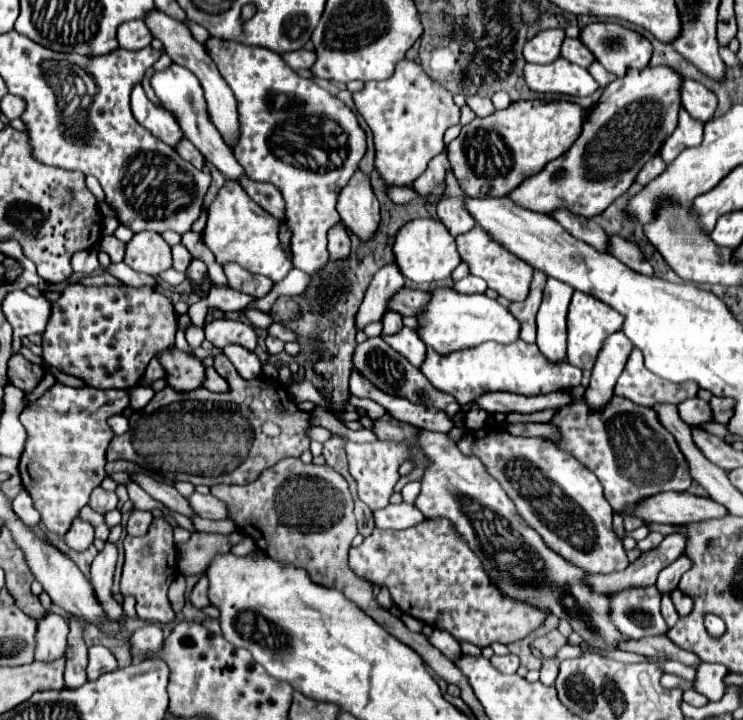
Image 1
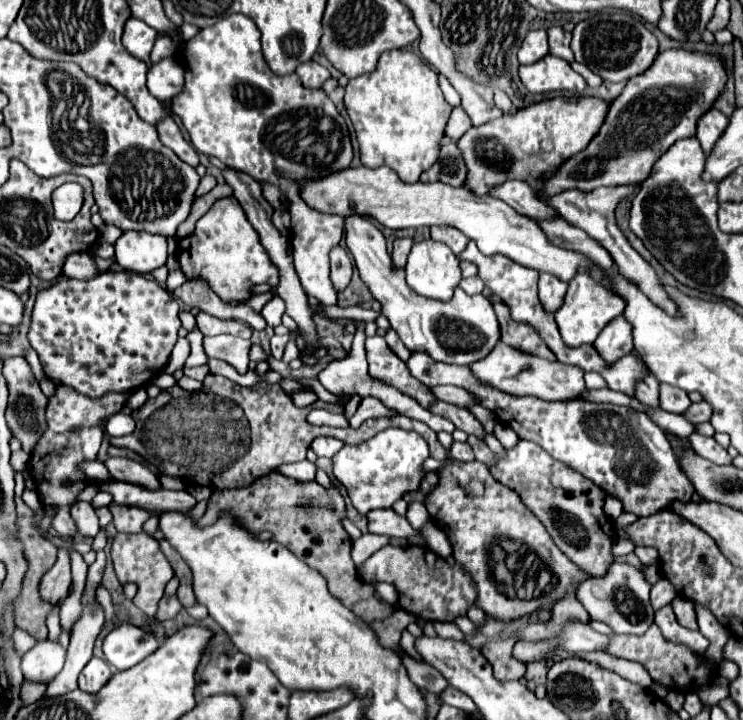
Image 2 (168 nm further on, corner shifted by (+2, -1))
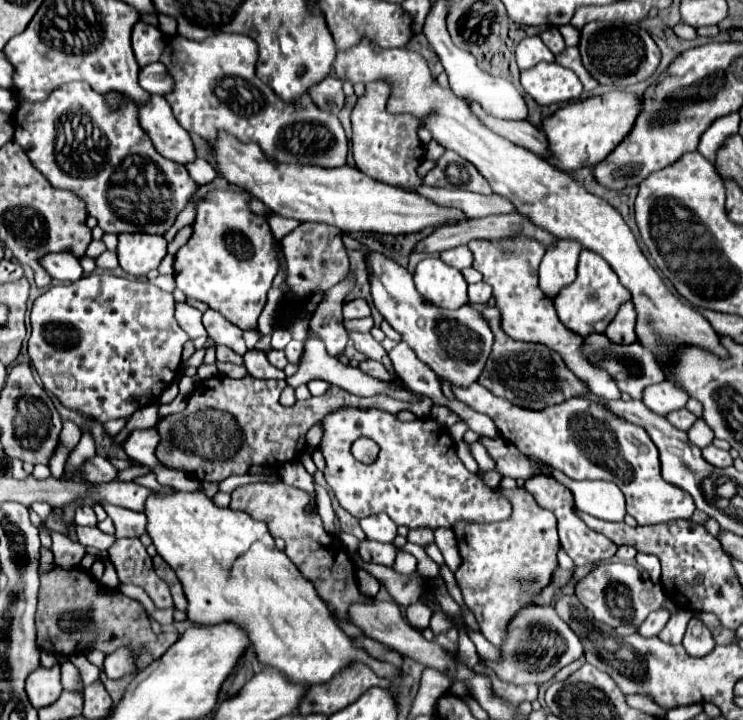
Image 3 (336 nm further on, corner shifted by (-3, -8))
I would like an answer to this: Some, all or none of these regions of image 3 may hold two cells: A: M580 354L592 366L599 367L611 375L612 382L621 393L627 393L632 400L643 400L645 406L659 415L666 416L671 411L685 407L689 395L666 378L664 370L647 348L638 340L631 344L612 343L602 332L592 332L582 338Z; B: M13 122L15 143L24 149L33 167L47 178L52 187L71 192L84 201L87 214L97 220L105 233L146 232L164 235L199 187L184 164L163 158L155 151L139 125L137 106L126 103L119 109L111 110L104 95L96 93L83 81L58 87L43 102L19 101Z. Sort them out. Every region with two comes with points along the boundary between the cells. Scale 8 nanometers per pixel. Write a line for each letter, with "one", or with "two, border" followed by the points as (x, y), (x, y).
A: two, border (666, 379), (649, 384), (642, 391), (642, 399)
B: one

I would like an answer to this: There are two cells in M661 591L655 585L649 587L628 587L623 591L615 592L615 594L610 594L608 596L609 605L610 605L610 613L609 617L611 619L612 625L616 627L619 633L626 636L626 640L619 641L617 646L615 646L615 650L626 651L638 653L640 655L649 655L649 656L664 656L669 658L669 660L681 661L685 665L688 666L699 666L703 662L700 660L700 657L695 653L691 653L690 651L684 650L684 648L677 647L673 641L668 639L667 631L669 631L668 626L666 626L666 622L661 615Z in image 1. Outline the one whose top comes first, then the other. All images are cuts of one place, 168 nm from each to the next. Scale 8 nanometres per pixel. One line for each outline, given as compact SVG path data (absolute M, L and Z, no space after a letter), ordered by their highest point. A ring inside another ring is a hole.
M655 585L628 587L608 596L612 625L630 639L665 636L669 631L661 615L661 591Z
M651 636L643 639L630 639L619 641L615 650L638 653L640 655L664 656L669 660L681 661L688 666L699 666L703 662L695 653L677 647L673 641L665 636Z

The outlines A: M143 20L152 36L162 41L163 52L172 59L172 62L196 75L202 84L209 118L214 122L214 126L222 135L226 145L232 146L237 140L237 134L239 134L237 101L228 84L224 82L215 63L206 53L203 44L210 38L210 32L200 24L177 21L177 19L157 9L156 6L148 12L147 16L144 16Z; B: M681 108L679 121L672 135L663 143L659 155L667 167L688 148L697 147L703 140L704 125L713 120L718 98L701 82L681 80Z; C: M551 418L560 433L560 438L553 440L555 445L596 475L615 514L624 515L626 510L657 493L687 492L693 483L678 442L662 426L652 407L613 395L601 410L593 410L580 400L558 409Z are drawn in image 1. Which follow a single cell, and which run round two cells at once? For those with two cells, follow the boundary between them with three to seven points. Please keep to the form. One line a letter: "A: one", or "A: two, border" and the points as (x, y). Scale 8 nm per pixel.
A: two, border (187, 22), (186, 24), (191, 34), (202, 44)
B: two, border (683, 107), (693, 118), (703, 125)
C: one

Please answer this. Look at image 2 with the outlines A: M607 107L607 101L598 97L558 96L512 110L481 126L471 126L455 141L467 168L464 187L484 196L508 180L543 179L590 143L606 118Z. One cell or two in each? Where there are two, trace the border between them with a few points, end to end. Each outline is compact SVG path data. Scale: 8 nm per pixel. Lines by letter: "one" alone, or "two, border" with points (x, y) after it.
A: one

